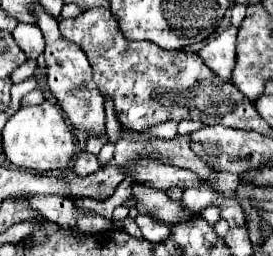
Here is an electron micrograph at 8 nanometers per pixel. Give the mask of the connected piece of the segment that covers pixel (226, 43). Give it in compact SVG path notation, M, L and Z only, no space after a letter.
M227 27L217 37L211 37L199 51L199 57L205 61L205 65L213 73L217 73L217 77L221 77L223 81L229 81L233 73L235 39L237 39L237 29Z

